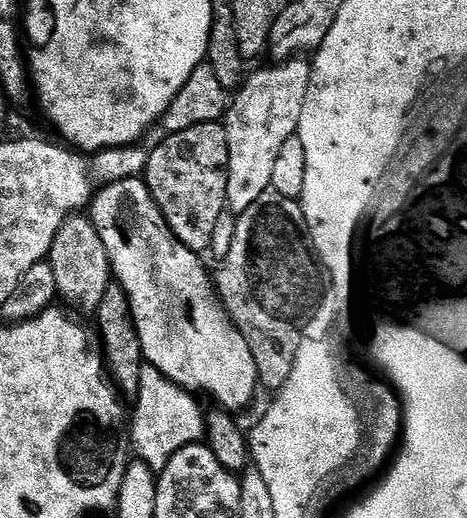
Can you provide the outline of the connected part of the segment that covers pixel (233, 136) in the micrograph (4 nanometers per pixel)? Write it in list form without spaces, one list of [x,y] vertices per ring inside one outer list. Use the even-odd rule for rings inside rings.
[[[285,59],[273,63],[270,69],[257,69],[246,76],[237,97],[228,102],[223,124],[227,131],[229,174],[227,175],[228,212],[240,215],[259,198],[270,192],[275,158],[283,143],[294,136],[308,89],[310,62],[305,59]]]

